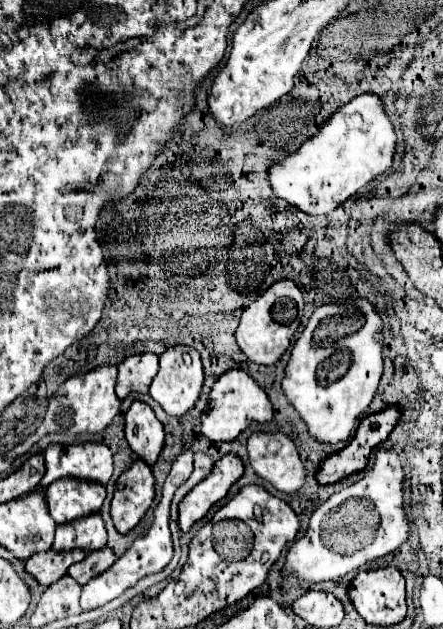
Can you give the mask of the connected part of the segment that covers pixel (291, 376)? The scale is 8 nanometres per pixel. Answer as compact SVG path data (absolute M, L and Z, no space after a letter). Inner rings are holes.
M358 297L344 307L334 303L322 305L312 313L306 329L292 347L282 389L306 421L314 439L338 443L350 437L378 391L384 371L382 347L382 319L366 297Z

